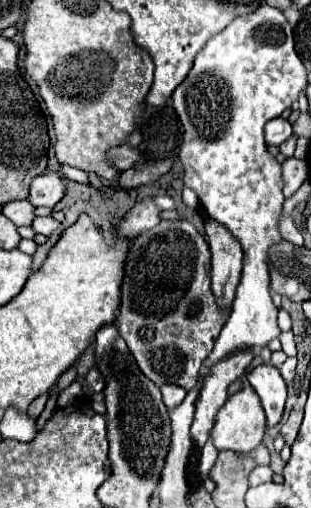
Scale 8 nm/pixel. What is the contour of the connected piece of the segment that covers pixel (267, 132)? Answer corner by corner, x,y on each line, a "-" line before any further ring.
278,117
278,119
268,121
266,127
264,127
264,137
266,137
266,143
268,145
280,145
290,135
292,135
292,125
284,117

